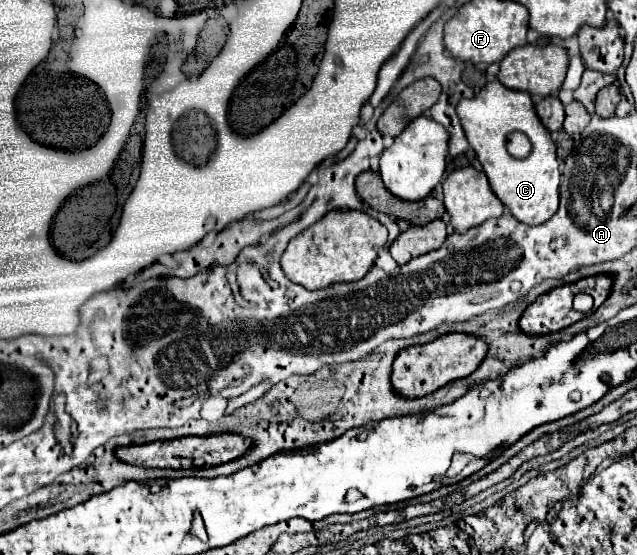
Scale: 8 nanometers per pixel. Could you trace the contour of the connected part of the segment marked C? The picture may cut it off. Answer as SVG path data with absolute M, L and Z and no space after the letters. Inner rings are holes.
M492 81L484 85L480 93L472 99L462 99L456 105L456 113L462 121L470 147L476 151L476 157L484 167L494 195L510 209L510 213L520 223L546 223L558 211L560 171L556 159L556 145L550 139L550 131L540 123L532 97L526 91L512 91L498 81ZM512 131L520 131L530 139L532 151L526 159L516 159L506 151L506 135Z

